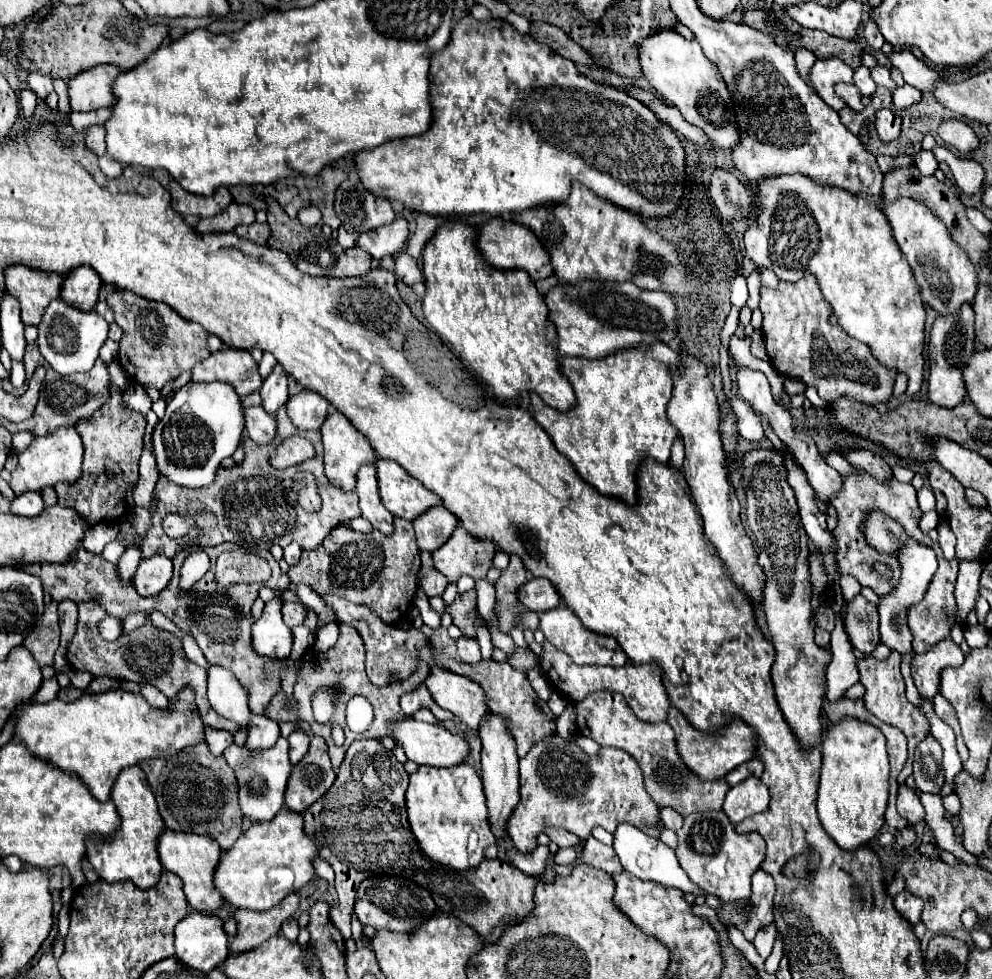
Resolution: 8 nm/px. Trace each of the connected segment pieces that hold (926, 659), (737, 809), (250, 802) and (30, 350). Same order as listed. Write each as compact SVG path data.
M951 638L937 642L925 654L915 654L911 662L911 676L919 694L933 696L939 690L941 670L947 666L961 666L963 662L965 662L965 656Z
M753 776L749 780L743 780L741 784L735 784L729 788L725 802L723 802L723 812L733 824L739 824L747 816L753 816L757 812L765 812L769 806L769 788Z
M279 736L277 744L273 748L261 750L257 754L249 752L243 746L229 746L225 750L225 760L227 764L233 768L235 776L237 776L237 792L239 792L239 806L241 806L241 814L251 820L251 822L267 822L271 820L283 806L283 794L287 788L287 780L289 780L289 772L291 772L291 762L289 762L289 754L287 754L287 738Z
M27 344L27 352L25 352L25 368L35 370L37 366L47 368L49 364L47 364L47 362L45 362L45 358L41 356L41 352L39 352L37 344Z

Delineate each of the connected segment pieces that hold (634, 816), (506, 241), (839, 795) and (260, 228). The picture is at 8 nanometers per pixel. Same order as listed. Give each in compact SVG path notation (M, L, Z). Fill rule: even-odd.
M555 734L549 736L549 740L541 740L541 744L535 744L527 752L527 756L519 760L519 774L521 774L521 800L507 824L509 838L513 840L519 852L533 852L533 848L537 848L537 836L545 832L545 826L569 830L581 836L583 840L591 836L591 830L595 826L601 826L613 834L617 830L617 824L621 822L633 824L635 828L641 828L641 832L649 836L659 836L659 832L663 830L659 818L659 806L645 792L639 764L619 748L601 748L597 756L589 756L575 744L575 740L563 740L561 736Z
M491 218L489 222L485 222L479 230L479 250L485 256L485 260L495 266L495 268L521 268L529 274L531 280L543 280L549 278L553 274L553 266L549 260L549 254L545 252L545 248L541 246L541 242L537 242L535 234L531 228L525 228L523 224L511 222L511 220L503 220L503 218Z
M843 718L823 734L823 766L819 784L819 820L825 832L843 848L857 850L875 838L885 824L889 796L889 758L885 736L873 726L855 718Z
M253 222L251 226L237 226L235 228L235 234L245 238L245 240L251 240L251 242L257 242L257 244L265 244L269 240L269 224L259 224L259 222Z

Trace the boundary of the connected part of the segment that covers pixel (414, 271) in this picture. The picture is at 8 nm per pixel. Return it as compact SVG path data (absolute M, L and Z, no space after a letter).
M399 252L397 260L395 260L395 276L405 282L405 284L413 284L413 282L421 282L423 280L423 274L417 266L417 260L411 258L407 252Z

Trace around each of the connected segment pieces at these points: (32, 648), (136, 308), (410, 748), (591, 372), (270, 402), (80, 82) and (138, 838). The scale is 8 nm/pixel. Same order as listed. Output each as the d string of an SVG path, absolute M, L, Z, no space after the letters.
M57 602L45 606L45 614L35 630L25 638L25 648L41 666L53 666L53 656L59 648L59 614Z
M117 290L107 296L107 304L115 312L115 322L123 328L119 360L133 384L153 384L161 390L169 380L175 380L211 354L207 346L209 332L195 322L183 320L163 302L145 300L129 290Z
M407 718L393 724L393 734L395 742L403 744L407 758L417 764L449 768L465 762L471 752L469 742L441 724L425 724Z
M653 344L649 350L629 348L629 352L613 352L613 356L601 360L563 358L559 370L573 386L575 406L567 412L557 412L531 392L533 418L551 436L557 450L573 462L587 484L601 494L633 504L637 500L635 474L639 464L647 456L669 464L671 446L679 434L665 414L673 390L669 376L673 362L677 362L677 352L667 344Z
M273 372L265 378L261 388L263 408L267 414L275 414L281 406L287 404L289 392L287 392L287 374L285 372Z
M99 64L81 72L79 76L73 76L67 82L71 110L89 112L97 108L111 108L115 104L111 84L119 72L121 70L117 66Z
M139 766L125 768L113 786L111 800L119 810L121 828L99 844L97 858L93 858L91 864L95 866L99 878L105 882L131 880L137 888L149 890L157 886L163 874L163 864L159 862L159 852L157 852L157 838L165 830L165 824L157 810L157 802L149 788L145 772Z

